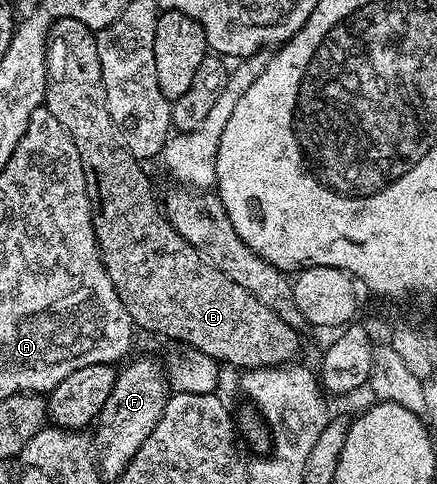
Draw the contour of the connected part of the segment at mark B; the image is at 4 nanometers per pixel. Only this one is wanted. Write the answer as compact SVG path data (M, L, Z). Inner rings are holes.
M75 16L54 20L49 31L49 41L45 47L45 103L43 107L51 114L55 114L55 118L59 118L59 122L63 122L67 134L71 134L71 142L75 142L75 150L79 150L79 158L83 162L83 174L87 182L87 194L93 211L93 229L97 235L97 248L101 251L101 261L107 270L107 278L111 278L123 306L127 306L127 314L131 314L134 325L140 331L142 328L145 332L158 332L159 335L166 336L169 340L178 340L178 345L195 348L203 354L207 354L212 360L218 361L222 365L230 364L233 368L239 368L238 370L275 367L279 364L290 363L296 357L293 355L297 352L298 329L283 322L283 318L279 318L279 314L275 314L275 310L267 310L267 306L263 306L263 302L259 302L259 298L255 298L255 294L251 294L251 290L243 290L243 286L239 286L239 282L231 282L231 278L227 278L227 274L223 274L223 270L211 266L211 262L207 262L203 258L203 254L199 254L199 250L195 250L195 246L191 246L191 242L187 242L173 229L162 205L160 203L157 205L157 200L153 197L153 184L149 181L148 174L141 169L144 168L142 161L136 160L131 154L131 150L127 150L127 146L123 146L123 138L111 118L111 110L107 110L107 90L103 86L103 70L99 66L97 38L94 29L92 27L89 29L85 24L88 23L84 19Z

